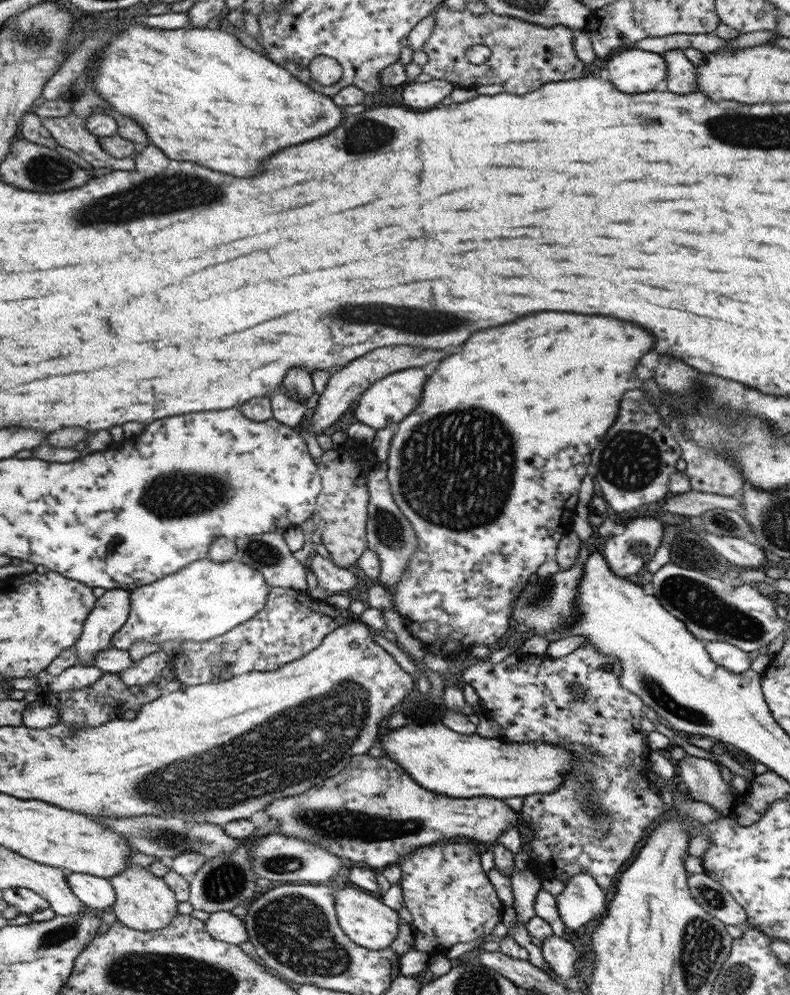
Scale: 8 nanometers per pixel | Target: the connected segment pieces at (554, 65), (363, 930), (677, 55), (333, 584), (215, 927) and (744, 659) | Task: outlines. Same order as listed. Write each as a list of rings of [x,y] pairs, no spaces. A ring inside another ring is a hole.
[[[441,3],[435,15],[435,25],[430,38],[424,43],[423,51],[428,56],[428,61],[423,66],[423,73],[432,76],[436,80],[448,80],[460,87],[477,88],[486,84],[500,84],[506,93],[522,96],[540,88],[547,82],[560,82],[576,80],[584,77],[584,63],[576,56],[573,40],[575,31],[564,25],[552,25],[545,27],[540,24],[532,24],[520,18],[494,14],[486,7],[483,14],[473,14],[468,8],[464,10],[452,10]],[[475,44],[484,44],[491,50],[490,58],[483,64],[472,64],[464,56],[467,48]]]
[[[346,886],[344,890],[335,892],[335,898],[335,910],[338,913],[340,928],[356,944],[373,951],[379,951],[389,947],[396,939],[398,929],[400,929],[400,924],[398,924],[400,915],[378,898],[374,898],[374,894],[370,896],[370,894],[366,894],[366,891],[360,892],[355,887]]]
[[[681,49],[668,50],[662,57],[668,65],[668,90],[680,94],[692,93],[696,88],[696,65],[692,64]]]
[[[313,552],[309,560],[308,566],[318,580],[318,585],[328,593],[340,593],[349,591],[358,584],[358,577],[350,570],[338,568],[331,559],[322,557],[317,552]]]
[[[218,911],[210,913],[205,920],[207,932],[216,939],[228,941],[230,944],[242,944],[250,939],[245,921],[232,912]]]
[[[705,641],[704,643],[711,660],[724,669],[734,672],[734,674],[742,674],[751,669],[753,661],[750,659],[749,653],[744,652],[741,648],[728,644],[728,642]]]

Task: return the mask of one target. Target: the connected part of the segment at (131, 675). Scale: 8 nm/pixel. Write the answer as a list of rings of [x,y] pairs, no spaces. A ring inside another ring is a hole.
[[[164,651],[156,652],[134,662],[131,668],[120,673],[120,678],[128,686],[144,686],[152,680],[157,682],[161,678],[162,669],[170,667],[170,662]]]

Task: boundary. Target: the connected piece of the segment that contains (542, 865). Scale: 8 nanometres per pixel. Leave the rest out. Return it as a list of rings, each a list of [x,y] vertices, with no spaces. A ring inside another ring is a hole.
[[[585,642],[572,654],[556,659],[521,652],[510,654],[504,660],[469,657],[462,670],[464,680],[474,687],[480,698],[480,707],[506,730],[502,737],[504,740],[524,743],[544,741],[564,746],[574,753],[574,759],[578,759],[578,764],[560,784],[556,794],[522,797],[522,819],[528,828],[534,830],[532,841],[528,844],[532,871],[540,880],[559,878],[565,884],[576,874],[588,874],[607,892],[614,876],[642,840],[646,828],[665,811],[660,793],[650,781],[650,776],[646,775],[651,749],[646,745],[648,733],[641,725],[644,703],[620,683],[620,660],[599,652],[596,645]],[[574,685],[581,685],[584,689],[586,696],[582,700],[574,696]]]

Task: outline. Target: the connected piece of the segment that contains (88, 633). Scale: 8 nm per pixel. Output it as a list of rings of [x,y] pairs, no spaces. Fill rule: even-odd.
[[[113,589],[100,596],[96,607],[83,625],[83,635],[73,648],[78,655],[76,665],[95,667],[97,655],[110,648],[112,636],[127,623],[131,615],[130,592]]]

